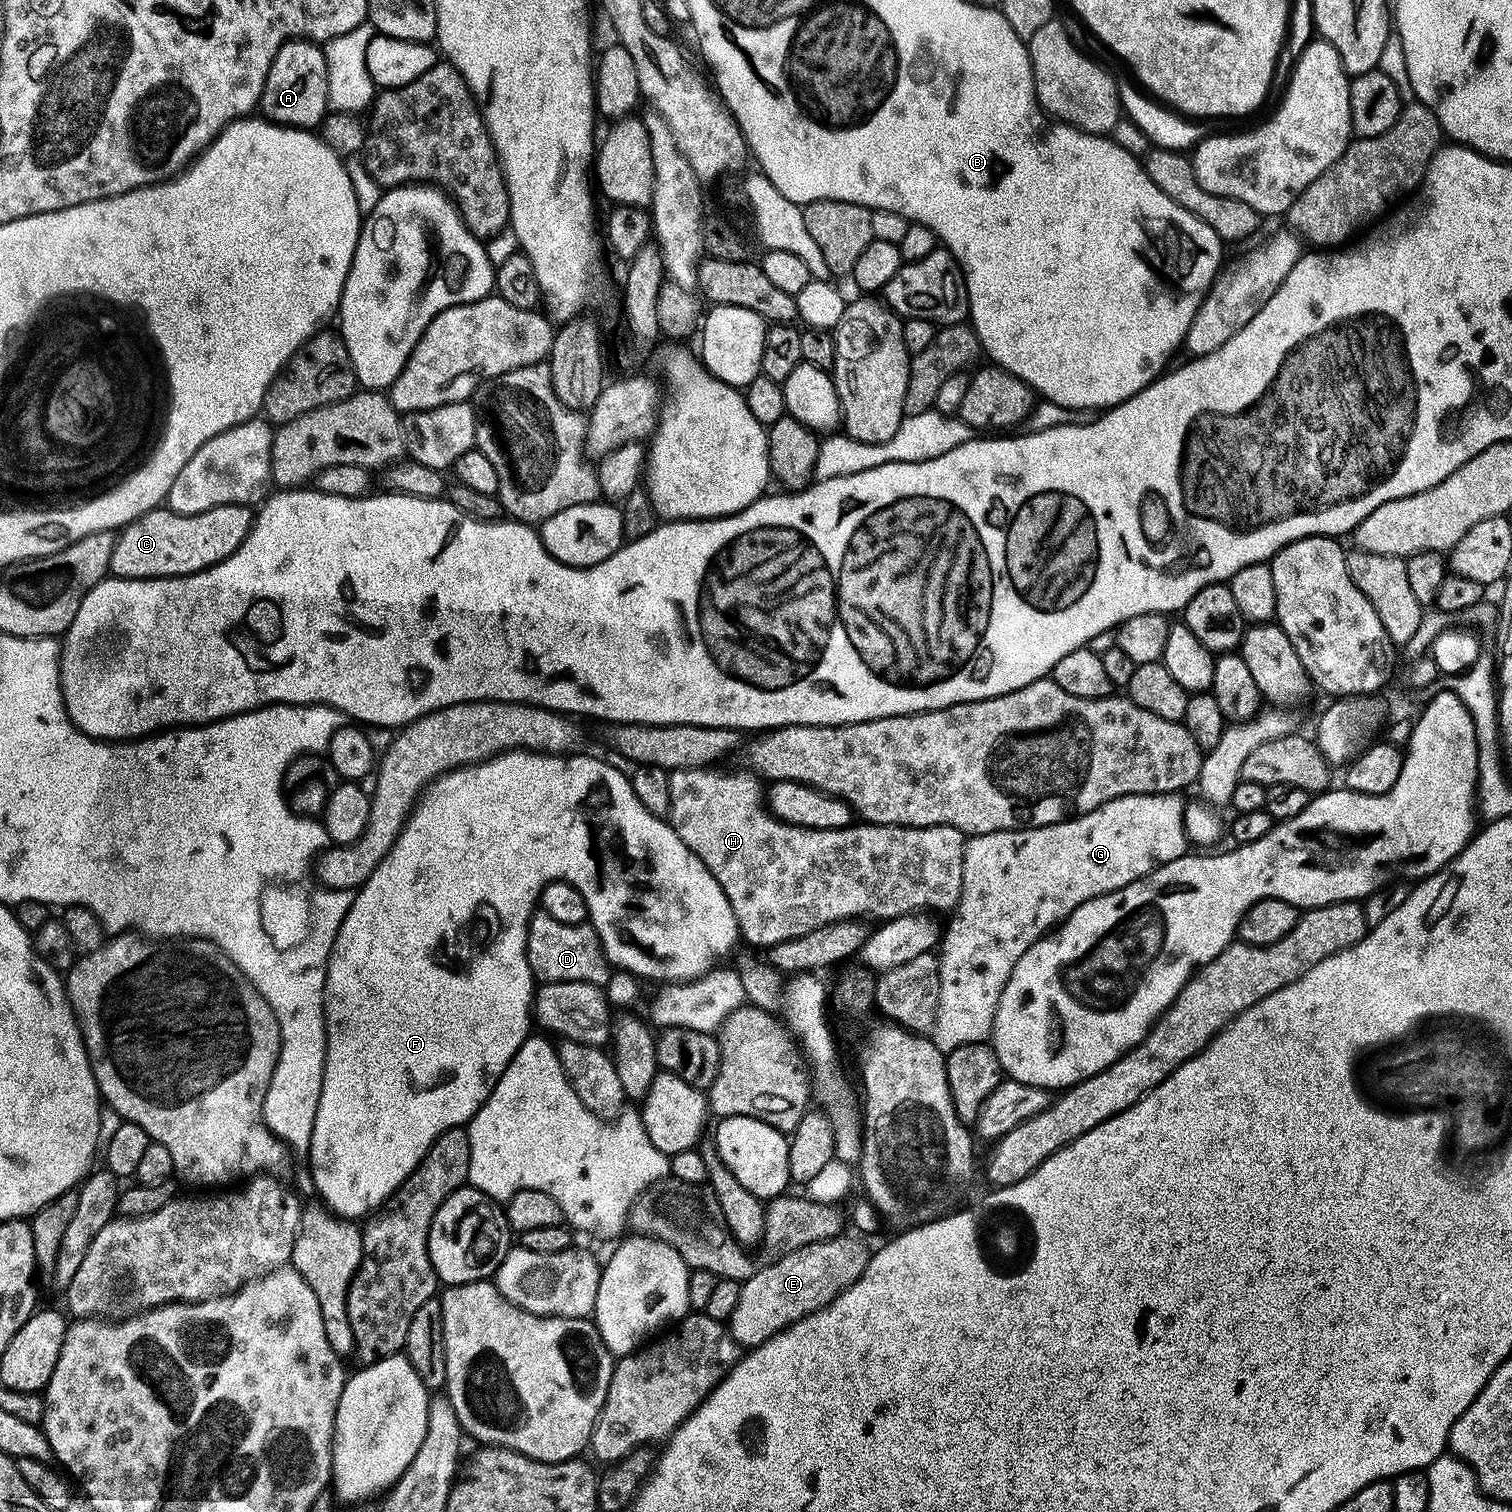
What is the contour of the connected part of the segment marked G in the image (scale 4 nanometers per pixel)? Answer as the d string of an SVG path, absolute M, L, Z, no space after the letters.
M1174 792L1123 796L1060 824L991 832L965 839L960 902L954 909L953 920L943 929L938 945L940 1013L932 1032L940 1050L947 1054L960 1046L985 1043L991 1037L1000 999L1014 974L1014 966L1018 966L1018 958L1075 908L1149 876L1158 866L1167 866L1189 851L1190 841L1184 832L1184 798Z

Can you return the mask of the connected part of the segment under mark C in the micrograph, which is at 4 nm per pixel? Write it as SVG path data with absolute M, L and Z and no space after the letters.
M247 504L214 506L202 514L178 514L167 506L151 508L146 514L119 529L116 545L110 554L109 573L122 580L159 580L170 576L190 576L232 556L252 529L254 512Z

